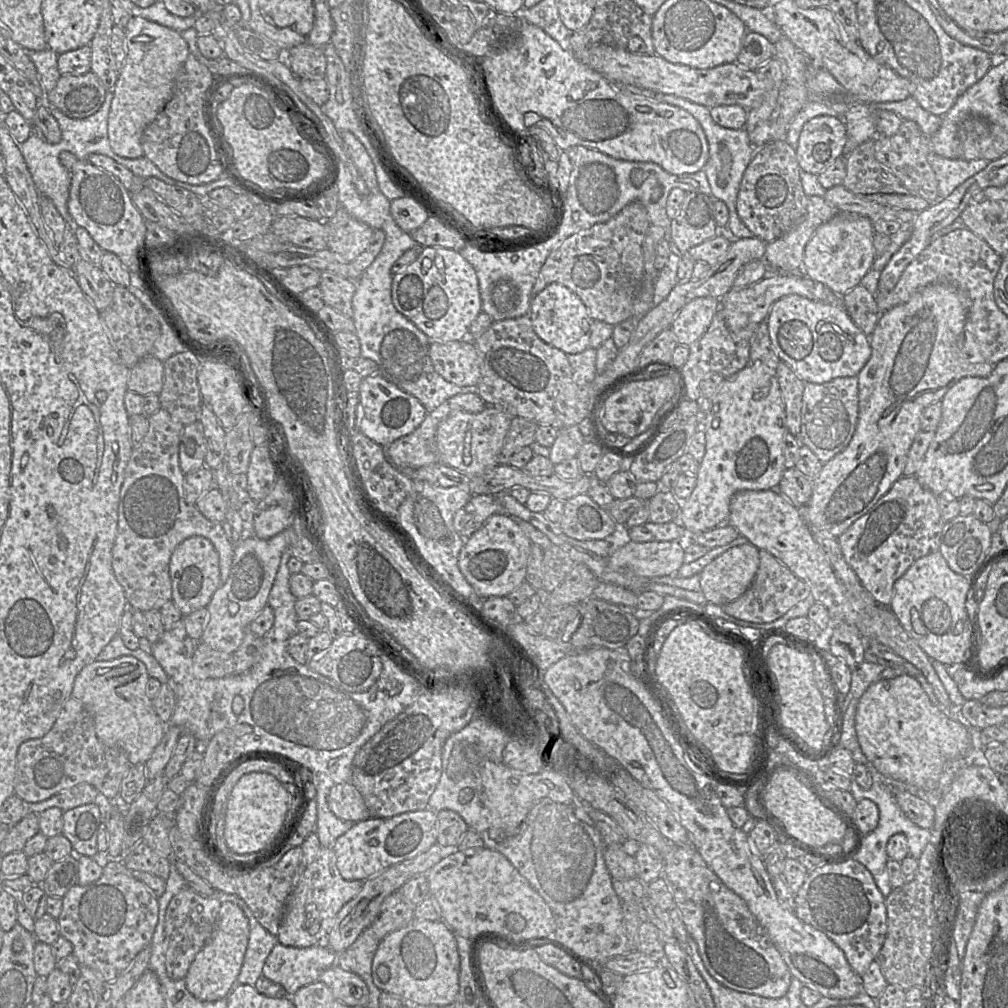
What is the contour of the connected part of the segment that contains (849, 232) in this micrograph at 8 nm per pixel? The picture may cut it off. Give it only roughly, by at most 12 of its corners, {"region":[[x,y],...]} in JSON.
{"region":[[835,215],[805,246],[801,271],[839,296],[875,259],[873,222]]}

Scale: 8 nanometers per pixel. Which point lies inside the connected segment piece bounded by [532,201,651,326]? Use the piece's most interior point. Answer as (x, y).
(604, 266)

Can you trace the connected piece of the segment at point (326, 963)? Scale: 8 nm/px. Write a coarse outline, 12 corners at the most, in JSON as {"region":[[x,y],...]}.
{"region":[[276,943],[262,976],[287,997],[319,981],[336,965],[323,944]]}

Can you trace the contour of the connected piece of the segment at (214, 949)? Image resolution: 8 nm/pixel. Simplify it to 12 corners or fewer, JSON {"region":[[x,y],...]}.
{"region":[[221,904],[215,930],[185,984],[197,999],[227,998],[237,983],[249,920]]}

